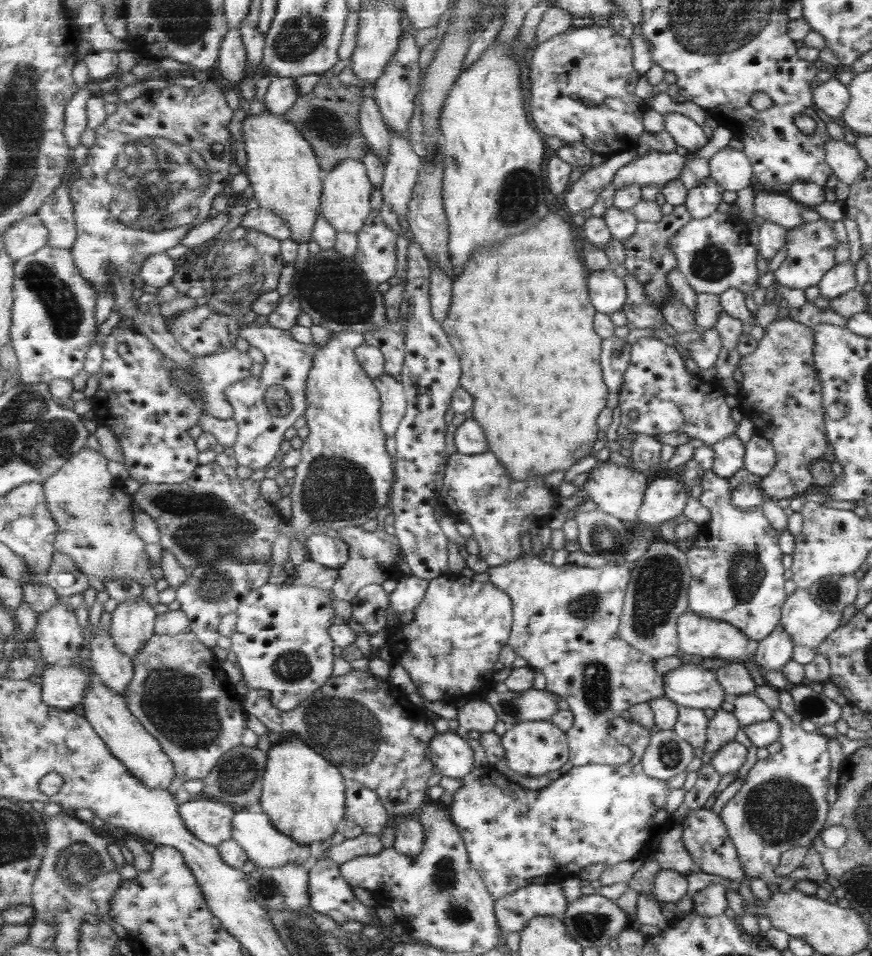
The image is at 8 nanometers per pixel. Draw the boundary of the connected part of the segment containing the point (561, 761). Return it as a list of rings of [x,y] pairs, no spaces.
[[[533,720],[509,726],[503,736],[503,744],[510,767],[521,776],[544,777],[552,772],[560,771],[564,768],[564,764],[571,761],[569,734],[553,720]]]

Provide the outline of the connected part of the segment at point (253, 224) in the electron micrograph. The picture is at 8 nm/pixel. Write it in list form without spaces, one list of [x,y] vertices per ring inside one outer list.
[[[260,206],[260,208],[247,211],[241,224],[248,228],[256,228],[260,232],[266,232],[282,241],[294,238],[290,222],[270,208]]]

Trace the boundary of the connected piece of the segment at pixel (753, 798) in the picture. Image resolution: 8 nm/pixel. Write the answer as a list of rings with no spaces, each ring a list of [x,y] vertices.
[[[780,709],[772,711],[772,718],[780,723],[778,741],[782,743],[782,750],[755,764],[742,788],[722,808],[719,818],[727,828],[748,878],[757,877],[766,885],[785,883],[788,877],[774,873],[780,855],[796,846],[806,846],[810,872],[804,871],[804,880],[825,882],[829,875],[812,843],[824,829],[830,807],[826,799],[831,787],[828,779],[831,771],[830,738],[818,730],[807,732]]]

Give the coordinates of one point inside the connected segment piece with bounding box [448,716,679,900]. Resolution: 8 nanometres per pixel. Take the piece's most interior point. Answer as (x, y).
(596, 814)

